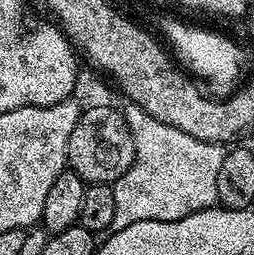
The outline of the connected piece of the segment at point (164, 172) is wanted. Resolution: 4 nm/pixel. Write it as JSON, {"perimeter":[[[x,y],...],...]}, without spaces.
{"perimeter":[[[127,103],[125,107],[126,125],[134,143],[134,161],[112,185],[116,194],[116,218],[112,218],[110,232],[132,226],[132,222],[172,222],[215,207],[218,204],[216,174],[220,174],[223,145],[192,138],[192,134],[184,134],[184,130],[152,118],[139,104]]]}

